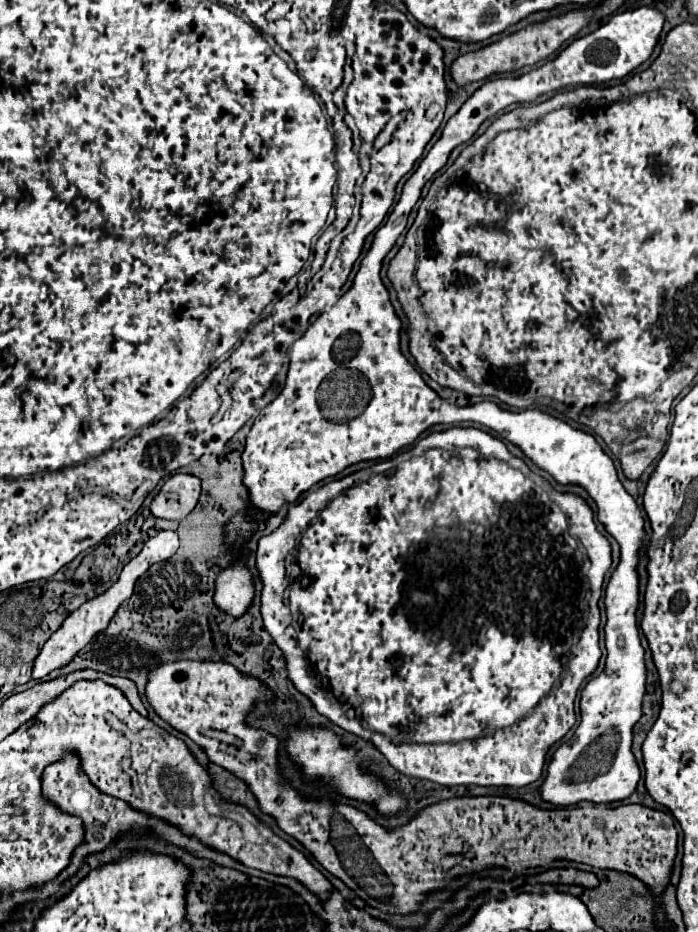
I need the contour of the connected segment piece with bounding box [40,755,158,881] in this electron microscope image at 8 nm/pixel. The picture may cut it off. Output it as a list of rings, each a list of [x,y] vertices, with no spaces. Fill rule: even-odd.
[[[66,755],[60,761],[54,761],[44,769],[44,775],[40,779],[42,781],[42,797],[46,801],[50,801],[52,805],[56,805],[60,811],[64,811],[68,815],[74,815],[74,817],[80,817],[84,821],[84,841],[74,849],[72,859],[70,859],[70,867],[66,867],[58,877],[58,881],[64,881],[64,879],[72,877],[80,869],[80,865],[84,863],[84,857],[88,853],[104,849],[114,839],[114,835],[118,831],[130,831],[130,829],[140,831],[140,829],[146,829],[146,827],[154,829],[154,823],[156,823],[158,817],[152,817],[152,815],[148,815],[144,811],[134,809],[130,803],[126,803],[122,799],[116,799],[112,795],[102,793],[86,777],[86,773],[84,773],[84,769],[80,765],[80,759],[76,755]]]

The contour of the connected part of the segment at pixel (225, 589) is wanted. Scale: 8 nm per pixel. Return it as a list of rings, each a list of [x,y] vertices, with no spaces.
[[[242,563],[232,565],[218,577],[214,601],[220,609],[228,611],[230,615],[234,615],[234,617],[244,615],[252,597],[254,597],[252,575],[246,571],[246,567]]]

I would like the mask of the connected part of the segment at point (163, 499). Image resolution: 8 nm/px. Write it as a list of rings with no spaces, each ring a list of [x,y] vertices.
[[[174,473],[154,497],[150,511],[160,519],[182,521],[198,503],[200,479],[190,473]]]

